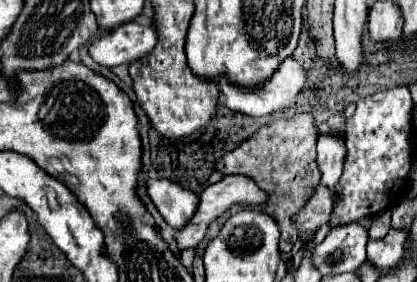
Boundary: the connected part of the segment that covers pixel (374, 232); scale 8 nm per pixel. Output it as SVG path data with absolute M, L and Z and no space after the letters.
M385 209L377 215L377 219L373 219L373 225L369 229L369 239L379 241L387 235L389 229L391 229L391 215L389 215L389 209Z

